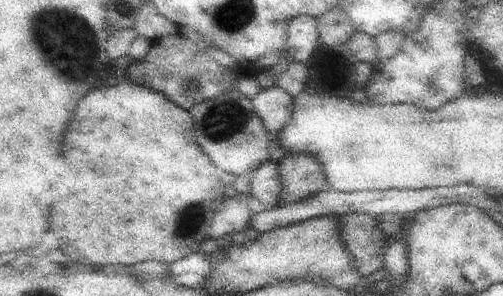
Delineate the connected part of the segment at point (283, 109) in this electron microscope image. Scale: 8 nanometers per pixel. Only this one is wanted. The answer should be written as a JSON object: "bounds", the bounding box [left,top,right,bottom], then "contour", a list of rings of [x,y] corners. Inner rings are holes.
{"bounds":[252,87,295,136],"contour":[[[281,87],[261,89],[252,99],[252,103],[254,111],[259,115],[271,136],[281,132],[292,120],[295,102],[285,90],[281,90]]]}

